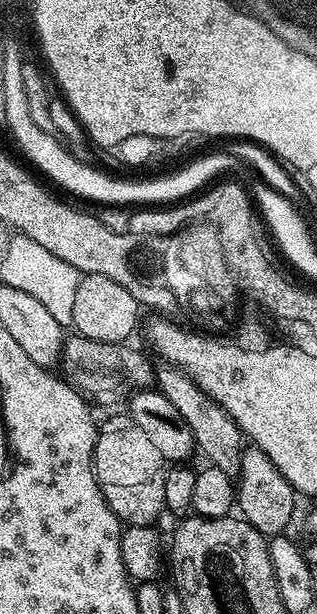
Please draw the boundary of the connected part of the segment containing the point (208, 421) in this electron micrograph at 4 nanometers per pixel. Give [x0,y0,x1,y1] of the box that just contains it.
[156,366,244,478]

